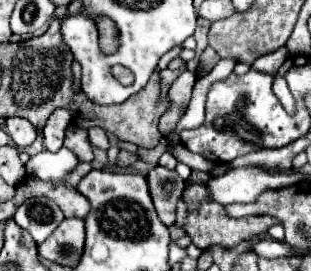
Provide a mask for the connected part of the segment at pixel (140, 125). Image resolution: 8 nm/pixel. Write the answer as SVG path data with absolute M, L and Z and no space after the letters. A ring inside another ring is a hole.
M154 72L146 88L142 88L140 92L136 92L134 96L130 96L126 102L118 106L96 106L80 92L80 116L76 122L80 122L78 124L80 128L100 126L106 132L112 132L118 140L126 140L144 148L154 148L162 138L162 134L158 132L158 118L162 116L166 106L168 106L168 100L160 100L160 80L158 80L158 72Z

